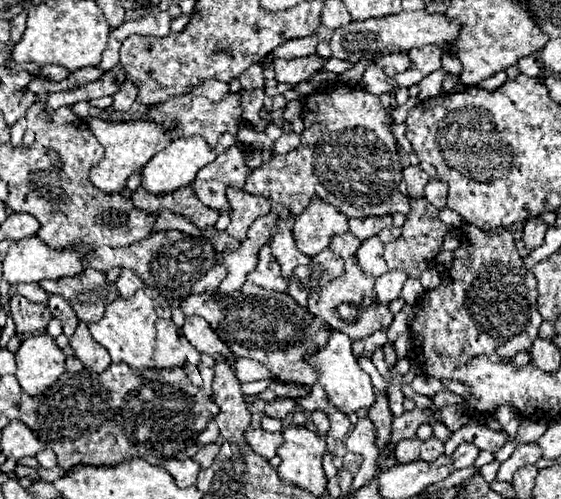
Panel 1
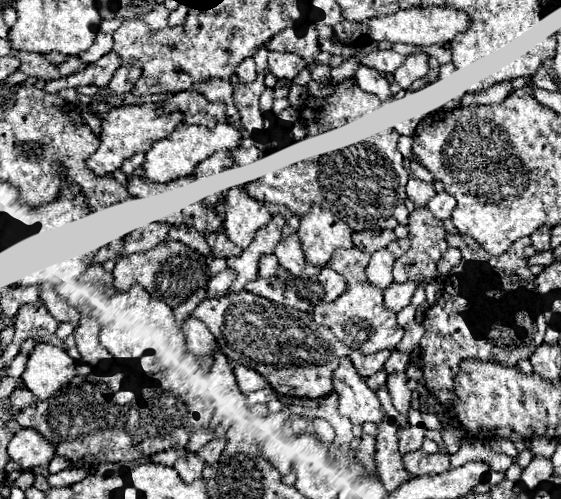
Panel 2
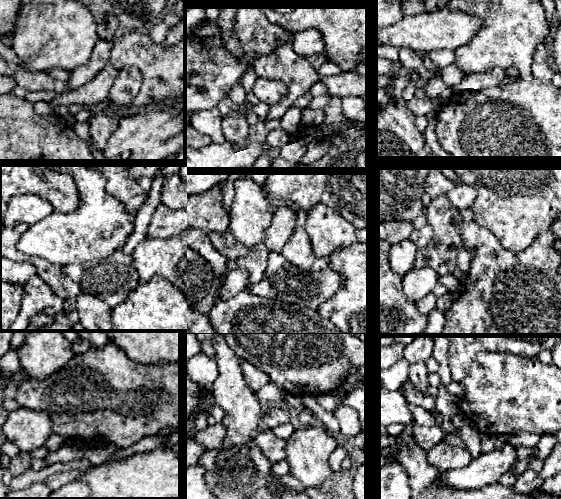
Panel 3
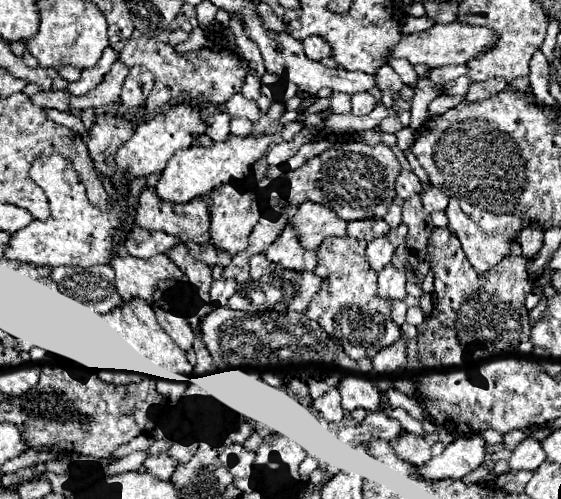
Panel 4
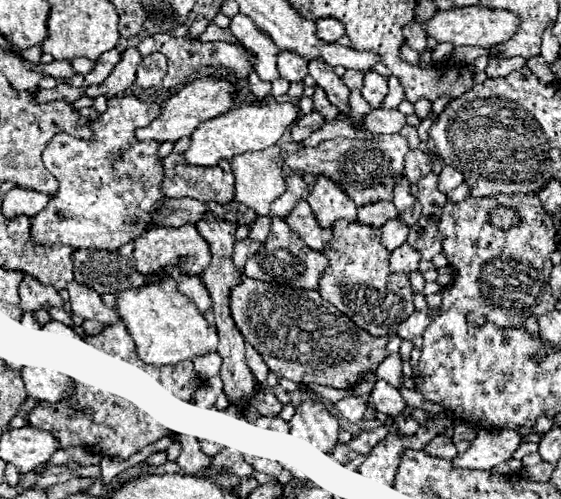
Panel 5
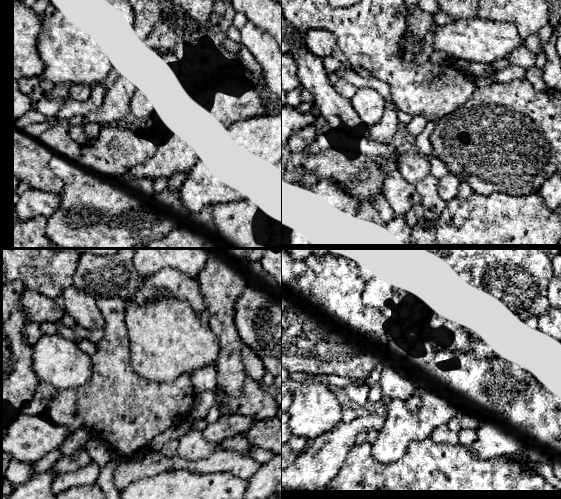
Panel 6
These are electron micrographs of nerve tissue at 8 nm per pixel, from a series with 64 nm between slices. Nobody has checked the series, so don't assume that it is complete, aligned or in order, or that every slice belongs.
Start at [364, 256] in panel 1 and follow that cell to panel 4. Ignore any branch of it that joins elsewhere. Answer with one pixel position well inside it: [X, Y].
[380, 253]

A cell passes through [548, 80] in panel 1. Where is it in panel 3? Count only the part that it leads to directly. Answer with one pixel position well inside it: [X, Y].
[514, 24]

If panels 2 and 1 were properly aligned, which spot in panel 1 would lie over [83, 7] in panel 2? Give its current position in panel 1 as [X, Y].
[92, 20]

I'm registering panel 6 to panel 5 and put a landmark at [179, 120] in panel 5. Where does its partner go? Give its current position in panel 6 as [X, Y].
[166, 163]

